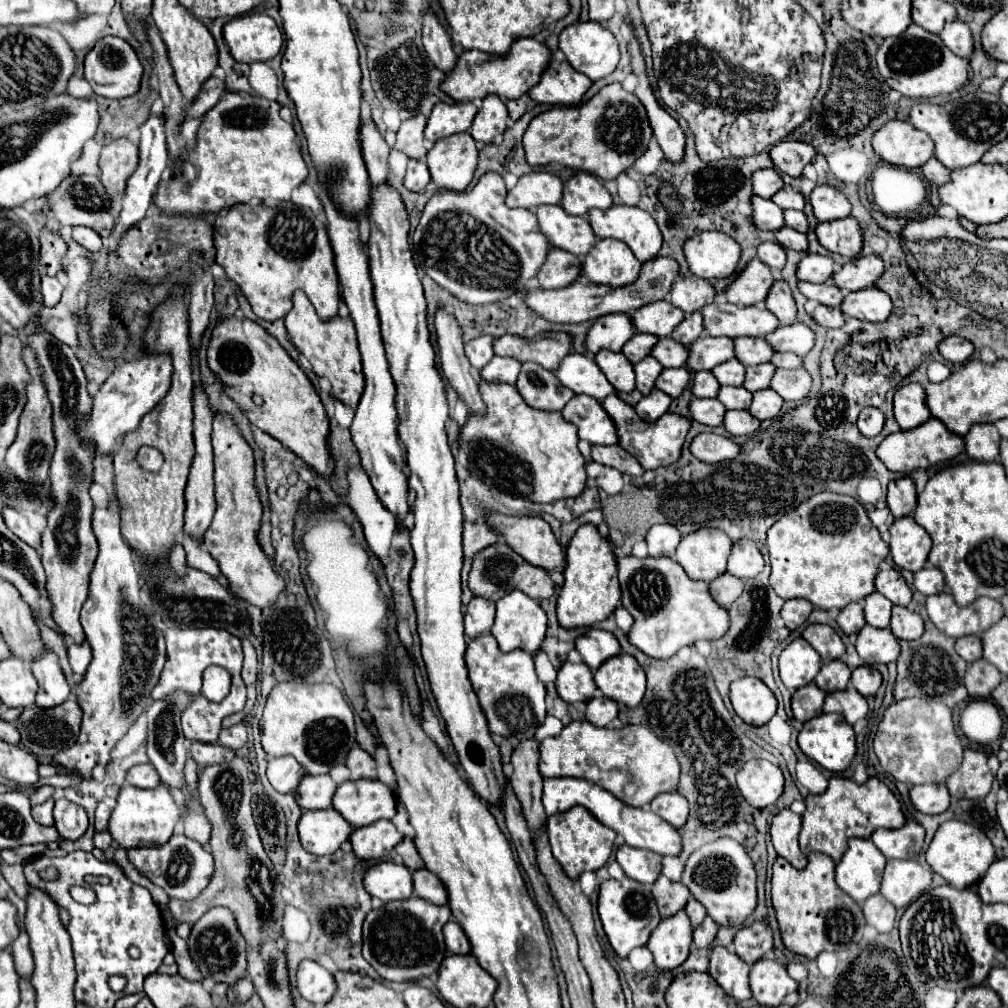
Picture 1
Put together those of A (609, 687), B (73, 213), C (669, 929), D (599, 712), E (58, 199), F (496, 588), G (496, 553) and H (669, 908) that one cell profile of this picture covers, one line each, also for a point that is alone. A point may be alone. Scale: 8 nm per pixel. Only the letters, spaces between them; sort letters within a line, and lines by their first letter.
A
B E
C
D
F G
H

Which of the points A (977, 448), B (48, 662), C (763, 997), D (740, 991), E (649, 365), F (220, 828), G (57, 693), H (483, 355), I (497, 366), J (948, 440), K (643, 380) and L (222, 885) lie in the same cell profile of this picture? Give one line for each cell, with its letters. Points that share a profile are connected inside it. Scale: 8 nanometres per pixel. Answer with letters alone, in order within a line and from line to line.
A
B G
C
D
E K
F L
H
I
J

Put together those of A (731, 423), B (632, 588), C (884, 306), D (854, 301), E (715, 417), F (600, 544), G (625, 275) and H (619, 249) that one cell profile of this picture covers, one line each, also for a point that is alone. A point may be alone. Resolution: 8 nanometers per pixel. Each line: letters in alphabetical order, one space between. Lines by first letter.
A
B
C D
E
F
G H

